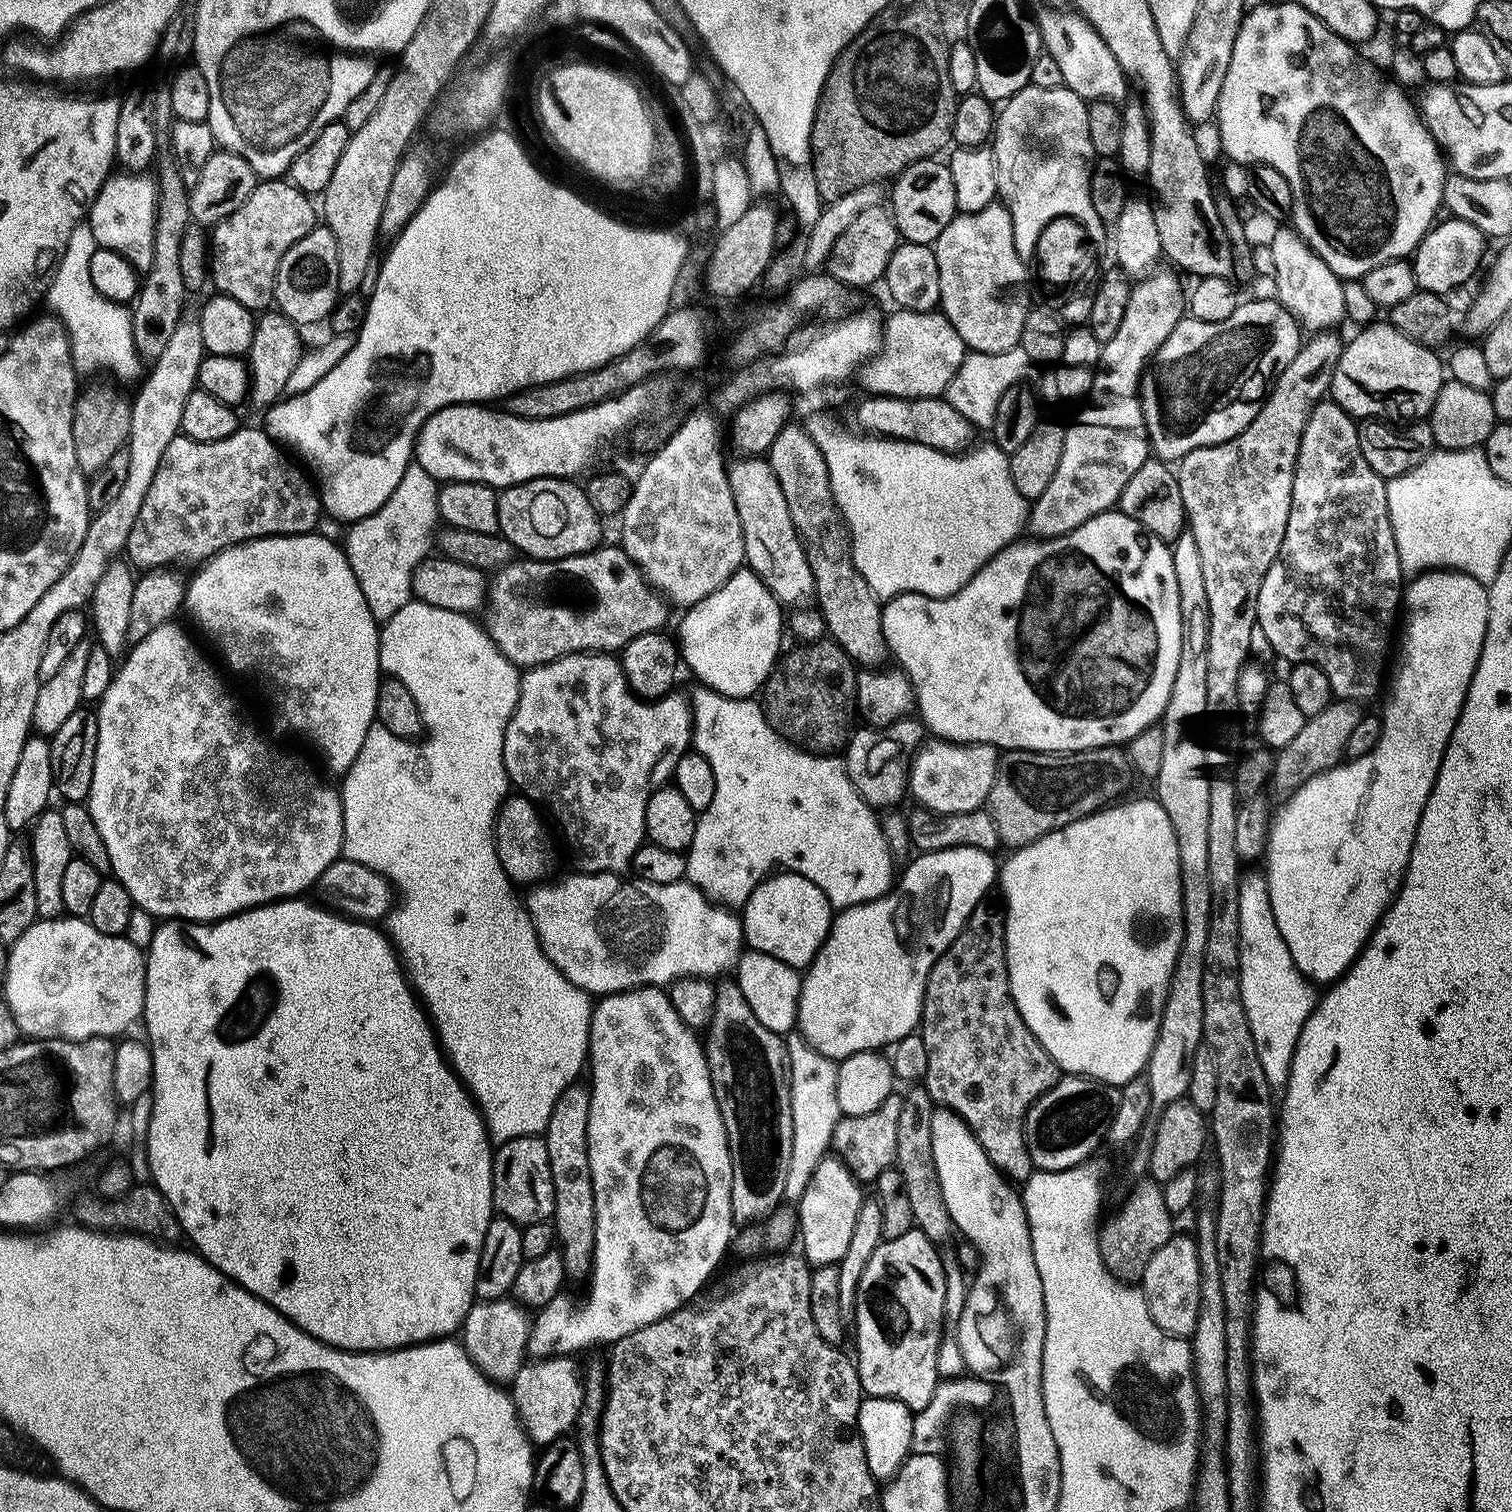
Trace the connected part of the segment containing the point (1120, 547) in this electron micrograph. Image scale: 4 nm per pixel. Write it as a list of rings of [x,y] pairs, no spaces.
[[[1109,510],[1103,512],[1100,516],[1090,518],[1082,526],[1070,530],[1065,536],[1053,536],[1051,538],[1025,538],[1017,539],[1011,544],[1007,544],[1001,552],[990,562],[986,562],[958,590],[953,596],[927,596],[917,592],[903,592],[897,596],[891,596],[883,601],[880,613],[882,614],[882,632],[888,643],[888,651],[894,657],[895,663],[908,675],[908,680],[912,683],[912,688],[916,691],[916,707],[918,709],[919,719],[924,721],[924,727],[933,737],[942,740],[951,740],[953,744],[992,744],[998,750],[1030,750],[1031,752],[1081,752],[1087,748],[1101,748],[1107,744],[1117,746],[1127,745],[1142,730],[1153,727],[1163,717],[1167,709],[1167,702],[1171,696],[1171,687],[1174,686],[1175,674],[1178,673],[1178,658],[1182,650],[1182,614],[1180,613],[1180,603],[1178,602],[1178,578],[1174,578],[1174,562],[1172,561],[1172,549],[1165,541],[1159,540],[1156,536],[1148,536],[1140,540],[1142,529],[1138,521],[1124,516],[1118,510]]]

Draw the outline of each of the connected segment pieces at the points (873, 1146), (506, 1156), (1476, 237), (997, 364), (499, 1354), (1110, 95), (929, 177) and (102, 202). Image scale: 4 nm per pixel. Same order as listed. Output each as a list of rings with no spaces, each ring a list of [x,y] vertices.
[[[891,1094],[878,1106],[878,1110],[870,1110],[870,1114],[841,1115],[836,1120],[832,1131],[831,1151],[843,1160],[857,1180],[874,1182],[883,1171],[895,1165],[898,1148],[898,1117],[902,1115],[903,1101],[903,1095]]]
[[[543,1135],[519,1136],[503,1141],[495,1149],[492,1158],[492,1207],[499,1215],[512,1220],[515,1224],[540,1224],[551,1221],[554,1210],[554,1178],[550,1178],[550,1154],[546,1154]]]
[[[1455,218],[1442,220],[1428,229],[1410,260],[1416,287],[1422,292],[1449,294],[1455,288],[1462,287],[1479,270],[1480,259],[1484,256],[1486,237],[1478,226]]]
[[[1018,346],[1006,350],[1002,354],[982,354],[981,352],[969,351],[964,357],[962,366],[958,366],[958,374],[948,383],[946,399],[977,429],[991,429],[994,422],[994,414],[998,406],[998,398],[1006,394],[1006,390],[1017,387],[1020,380],[1030,369],[1030,361],[1026,350]]]
[[[515,1299],[482,1300],[473,1303],[466,1314],[462,1325],[462,1347],[489,1380],[510,1382],[526,1362],[529,1331],[529,1313]]]
[[[1079,14],[1052,15],[1056,16],[1037,15],[1035,22],[1040,27],[1043,51],[1054,58],[1054,62],[1058,62],[1058,70],[1062,70],[1063,87],[1074,90],[1074,94],[1078,94],[1086,102],[1107,100],[1109,104],[1119,105],[1127,101],[1130,96],[1130,81],[1124,75],[1122,66],[1118,66],[1118,58],[1110,54],[1110,46],[1102,42],[1098,30],[1094,30],[1086,17]]]
[[[940,158],[919,160],[903,168],[891,184],[890,213],[899,235],[910,244],[935,245],[938,234],[942,234],[942,230],[946,230],[946,226],[950,226],[952,219],[958,215],[954,178],[950,178],[947,163]]]
[[[117,171],[109,176],[108,181],[98,190],[94,202],[86,213],[86,222],[90,230],[94,230],[97,245],[106,251],[114,251],[123,259],[129,261],[137,273],[143,274],[150,270],[150,262],[154,262],[154,234],[156,233],[156,213],[162,195],[161,189],[156,189],[156,184],[148,174]]]

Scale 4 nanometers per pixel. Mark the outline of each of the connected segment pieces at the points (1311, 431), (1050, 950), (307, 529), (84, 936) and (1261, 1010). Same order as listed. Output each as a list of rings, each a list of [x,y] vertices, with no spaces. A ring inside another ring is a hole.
[[[1321,402],[1310,414],[1306,422],[1306,430],[1302,430],[1302,442],[1298,446],[1298,458],[1294,470],[1294,486],[1290,502],[1290,522],[1286,522],[1286,538],[1282,538],[1282,546],[1278,550],[1278,558],[1266,570],[1266,578],[1262,578],[1262,590],[1258,590],[1258,610],[1256,622],[1259,635],[1268,639],[1268,644],[1292,664],[1310,662],[1317,664],[1330,678],[1332,694],[1336,700],[1365,702],[1380,688],[1380,679],[1384,676],[1384,659],[1388,656],[1388,643],[1392,640],[1392,627],[1396,624],[1396,611],[1402,608],[1402,589],[1406,584],[1406,573],[1400,565],[1398,546],[1394,542],[1394,530],[1390,526],[1390,514],[1386,502],[1388,485],[1383,476],[1370,470],[1370,462],[1362,458],[1362,446],[1358,442],[1360,433],[1357,421],[1342,410],[1335,402]]]
[[[1151,798],[1151,800],[1132,800],[1129,804],[1120,803],[1124,802],[1116,802],[1111,806],[1105,806],[1101,808],[1100,811],[1093,812],[1090,816],[1084,816],[1080,820],[1070,822],[1058,830],[1048,832],[1044,836],[1039,836],[1037,840],[1025,844],[1023,848],[1015,849],[1015,851],[1011,853],[1012,857],[1010,857],[1005,864],[1003,861],[1002,867],[998,872],[999,887],[1004,887],[1004,896],[1008,899],[1008,908],[1006,907],[1006,915],[1004,918],[1004,949],[1006,950],[1006,958],[1008,959],[1008,981],[1010,982],[1010,990],[1012,991],[1012,997],[1016,1003],[1016,1009],[1022,1014],[1026,1026],[1036,1036],[1040,1047],[1048,1051],[1049,1058],[1065,1073],[1091,1077],[1095,1081],[1115,1086],[1121,1086],[1130,1082],[1147,1069],[1148,1059],[1150,1058],[1152,1047],[1156,1041],[1156,1035],[1160,1029],[1160,1019],[1162,1018],[1162,1010],[1166,1006],[1168,989],[1172,986],[1172,971],[1176,966],[1176,959],[1183,945],[1184,934],[1183,888],[1182,882],[1180,881],[1181,864],[1178,862],[1178,842],[1174,838],[1174,828],[1171,826],[1170,818],[1167,817],[1166,810],[1156,798]]]
[[[240,426],[236,432],[220,441],[196,441],[192,437],[181,434],[172,439],[170,446],[166,446],[166,454],[158,466],[158,474],[154,474],[154,482],[150,482],[150,490],[146,490],[146,499],[142,502],[142,510],[138,510],[138,518],[134,518],[134,526],[130,530],[126,556],[129,556],[127,559],[137,569],[140,567],[140,570],[164,570],[171,565],[168,564],[171,560],[200,560],[199,562],[204,562],[222,551],[223,548],[233,548],[235,544],[261,540],[264,536],[302,536],[311,533],[317,527],[322,517],[322,505],[319,491],[314,487],[313,481],[309,477],[309,481],[304,477],[303,470],[305,471],[305,469],[277,441],[259,427],[256,428]]]
[[[65,915],[63,918],[54,920],[37,919],[36,923],[32,924],[12,943],[7,949],[7,954],[8,965],[4,973],[2,973],[2,980],[4,980],[4,996],[2,996],[2,1000],[12,1011],[12,1016],[16,1019],[17,1029],[25,1037],[38,1040],[89,1040],[95,1036],[116,1038],[124,1034],[119,1034],[119,1032],[126,1031],[135,1020],[137,1023],[141,1019],[144,1011],[144,965],[146,956],[141,949],[135,948],[123,935],[111,936],[110,934],[102,934],[98,930],[94,930],[94,926],[88,923],[87,919],[78,916]]]
[[[1245,871],[1241,875],[1238,882],[1238,922],[1242,1006],[1258,1050],[1258,1062],[1262,1062],[1262,1074],[1266,1074],[1266,1082],[1273,1090],[1280,1090],[1288,1082],[1296,1043],[1306,1018],[1316,1007],[1318,992],[1315,992],[1317,989],[1313,981],[1300,973],[1286,942],[1282,942],[1282,934],[1278,930],[1278,922],[1274,922],[1274,910],[1270,906],[1268,878],[1263,871]]]

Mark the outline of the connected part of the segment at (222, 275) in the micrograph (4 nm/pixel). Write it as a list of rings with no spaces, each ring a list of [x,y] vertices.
[[[264,178],[234,214],[211,229],[212,280],[219,295],[234,298],[253,310],[267,309],[273,303],[272,291],[282,254],[317,227],[318,212],[308,200],[309,193],[299,192],[287,179]]]

